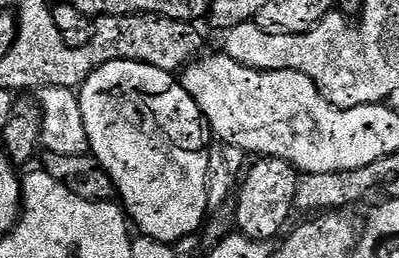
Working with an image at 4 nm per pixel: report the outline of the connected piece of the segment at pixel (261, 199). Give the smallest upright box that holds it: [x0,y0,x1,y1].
[233,156,300,242]

